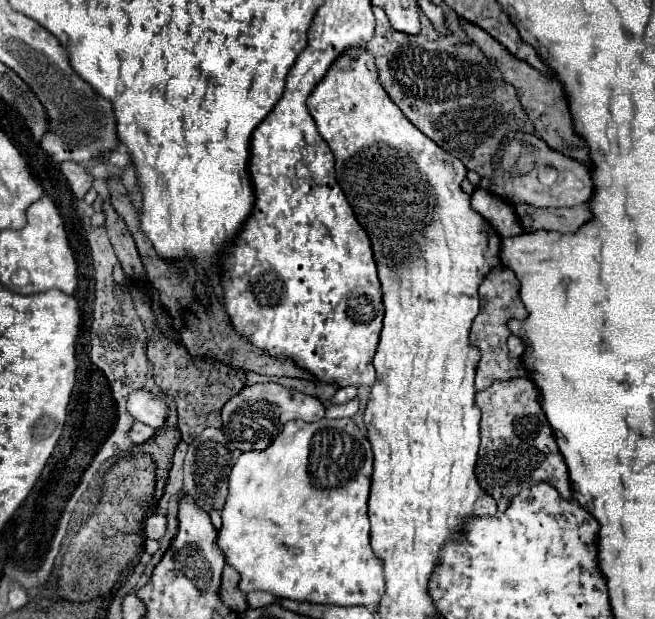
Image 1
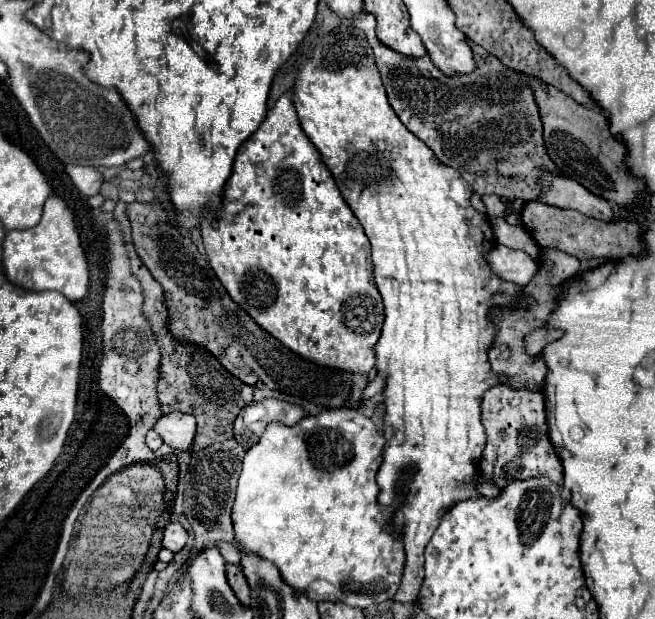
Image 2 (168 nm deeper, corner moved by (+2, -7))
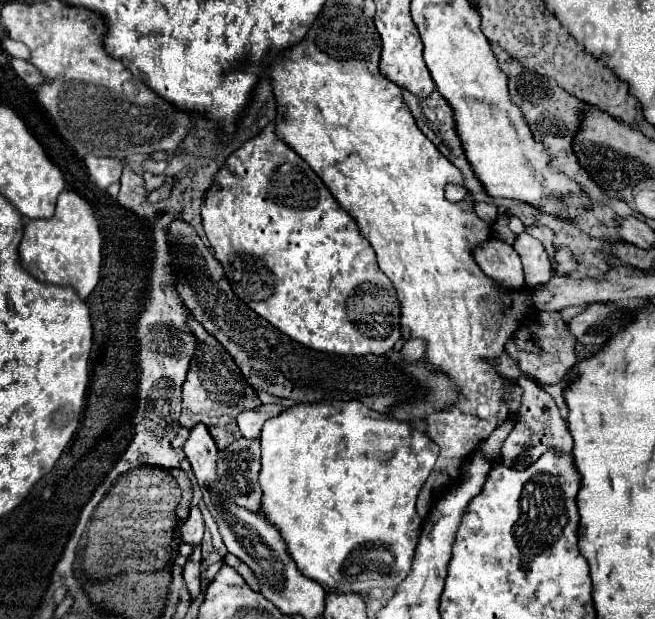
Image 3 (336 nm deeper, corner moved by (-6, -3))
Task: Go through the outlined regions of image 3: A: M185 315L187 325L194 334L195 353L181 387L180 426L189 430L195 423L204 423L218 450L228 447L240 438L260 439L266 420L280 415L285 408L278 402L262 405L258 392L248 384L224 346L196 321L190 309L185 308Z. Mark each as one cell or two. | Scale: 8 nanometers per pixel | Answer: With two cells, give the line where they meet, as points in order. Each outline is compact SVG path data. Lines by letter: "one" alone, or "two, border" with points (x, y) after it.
A: two, border (261, 404), (244, 410), (236, 418), (237, 427), (243, 437)

